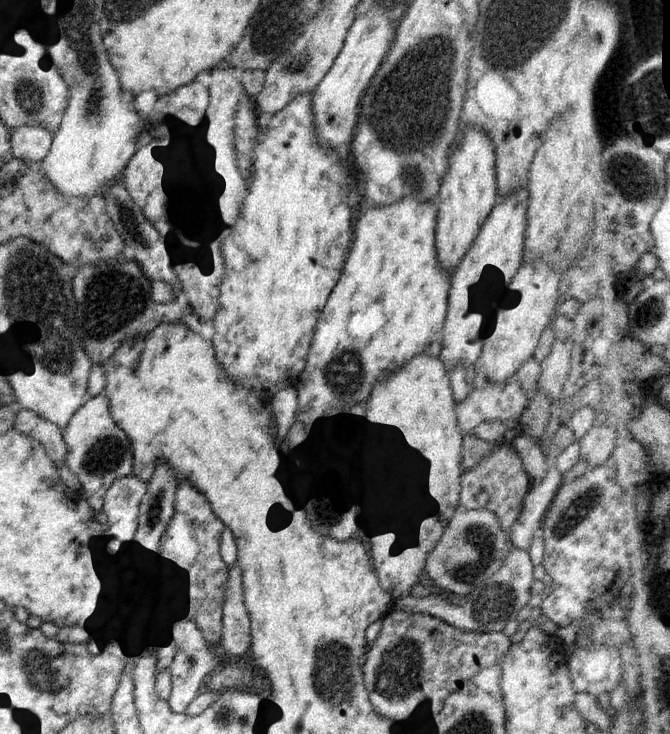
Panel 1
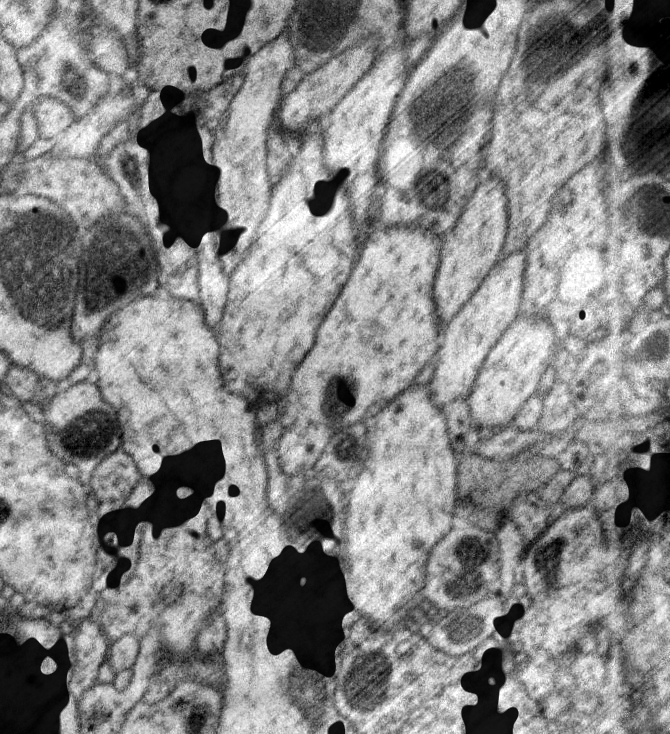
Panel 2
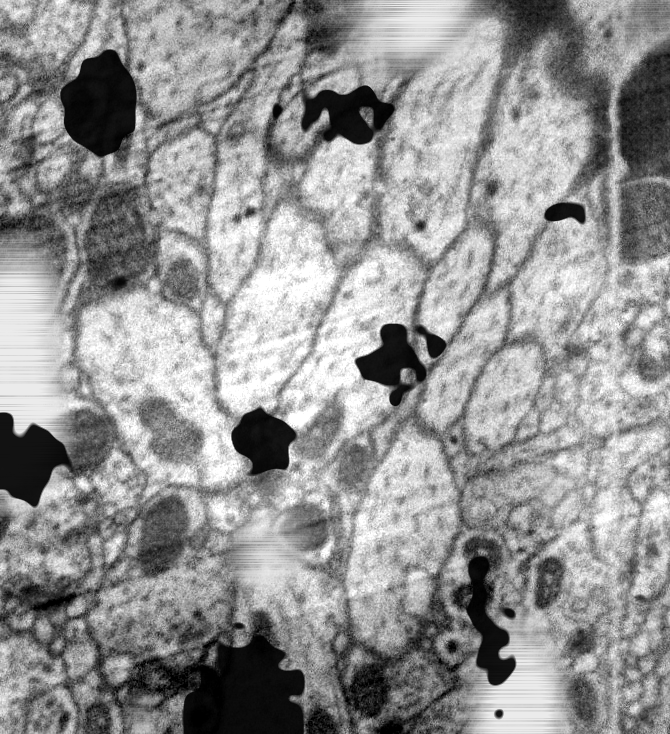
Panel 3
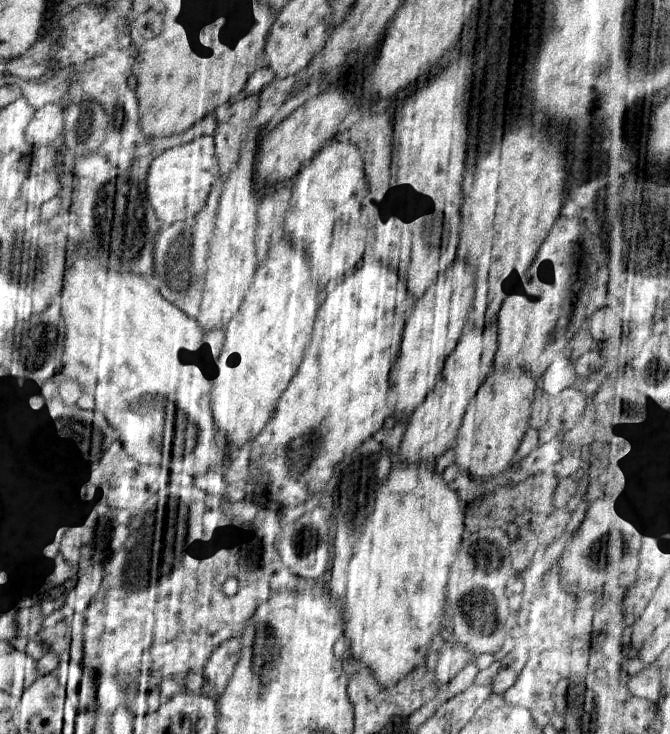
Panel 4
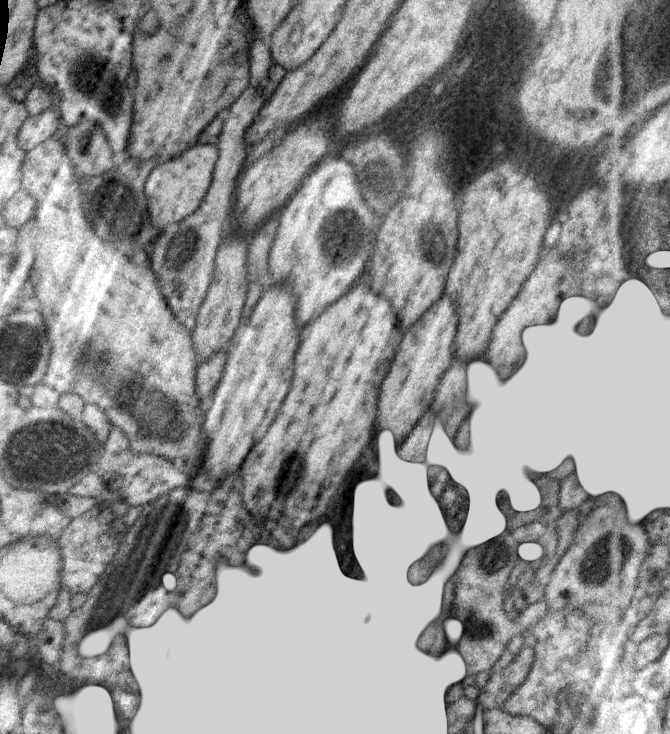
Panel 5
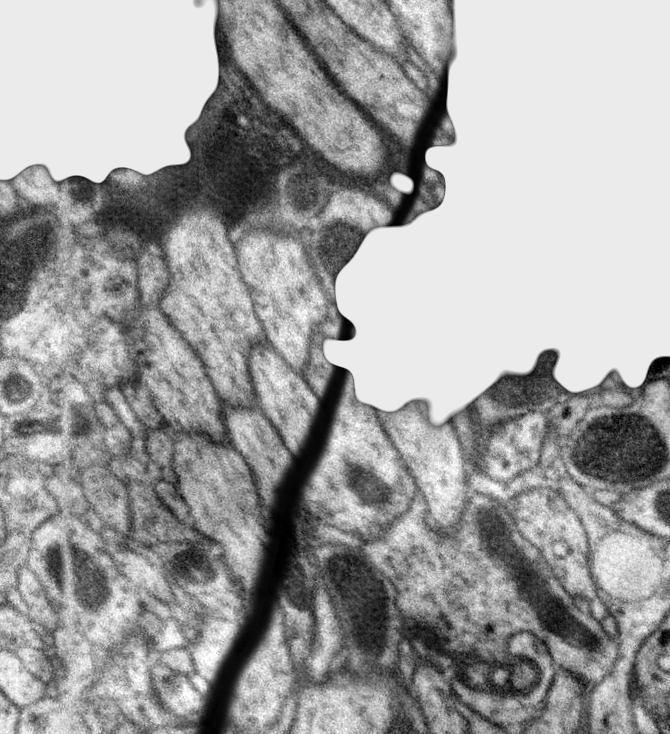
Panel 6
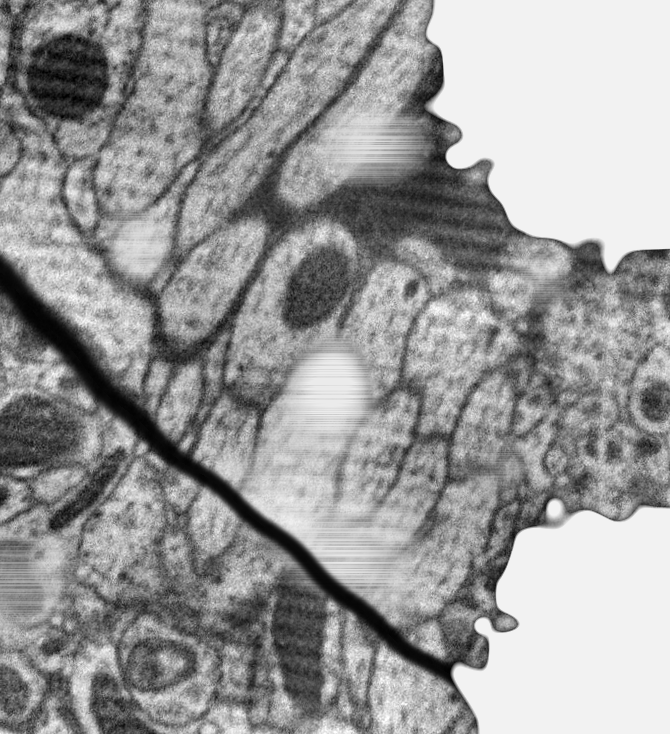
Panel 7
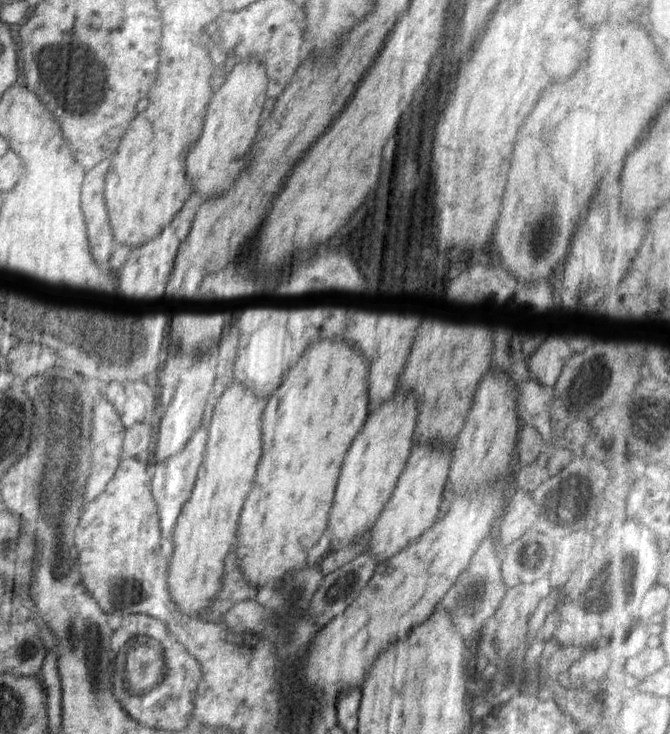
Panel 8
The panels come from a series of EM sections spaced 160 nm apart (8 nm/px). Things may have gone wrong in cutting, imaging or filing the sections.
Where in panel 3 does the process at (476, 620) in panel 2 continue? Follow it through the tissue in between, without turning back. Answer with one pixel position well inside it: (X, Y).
(454, 646)

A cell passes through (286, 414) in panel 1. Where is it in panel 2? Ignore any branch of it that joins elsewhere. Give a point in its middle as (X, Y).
(278, 496)

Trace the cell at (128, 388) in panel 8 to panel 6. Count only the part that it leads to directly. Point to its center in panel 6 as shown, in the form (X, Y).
(514, 446)

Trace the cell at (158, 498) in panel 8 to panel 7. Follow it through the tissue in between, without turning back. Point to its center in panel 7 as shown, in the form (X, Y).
(183, 481)

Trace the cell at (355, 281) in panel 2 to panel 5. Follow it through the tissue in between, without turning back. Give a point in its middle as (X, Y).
(328, 419)

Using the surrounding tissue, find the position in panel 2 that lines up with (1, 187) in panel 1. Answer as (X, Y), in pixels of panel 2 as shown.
(22, 153)

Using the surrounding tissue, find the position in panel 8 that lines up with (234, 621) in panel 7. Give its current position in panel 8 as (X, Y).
(222, 623)

